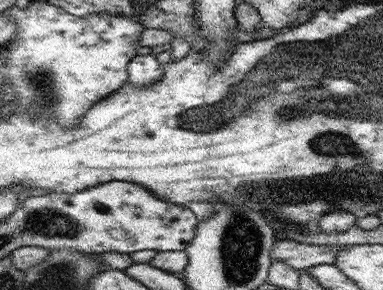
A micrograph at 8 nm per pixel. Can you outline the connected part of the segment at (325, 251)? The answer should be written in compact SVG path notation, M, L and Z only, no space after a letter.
M293 239L277 241L271 249L271 259L279 259L293 267L295 271L305 271L315 265L333 265L335 255L339 253L341 247L331 247L331 245L307 245L307 243L297 243Z

